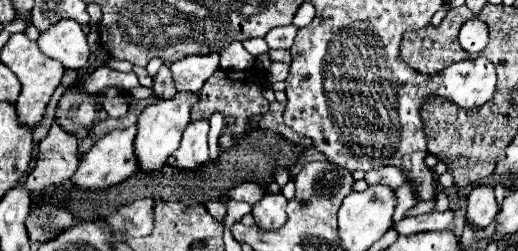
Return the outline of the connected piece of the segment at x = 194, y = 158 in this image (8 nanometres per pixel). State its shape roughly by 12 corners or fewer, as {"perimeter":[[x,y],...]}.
{"perimeter":[[208,120],[190,122],[168,164],[186,170],[208,160]]}

